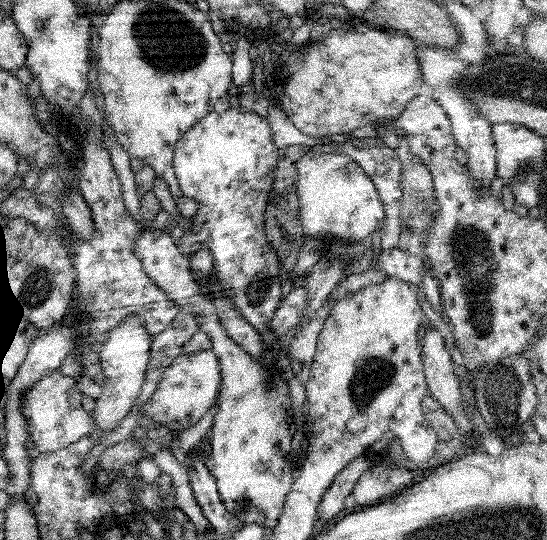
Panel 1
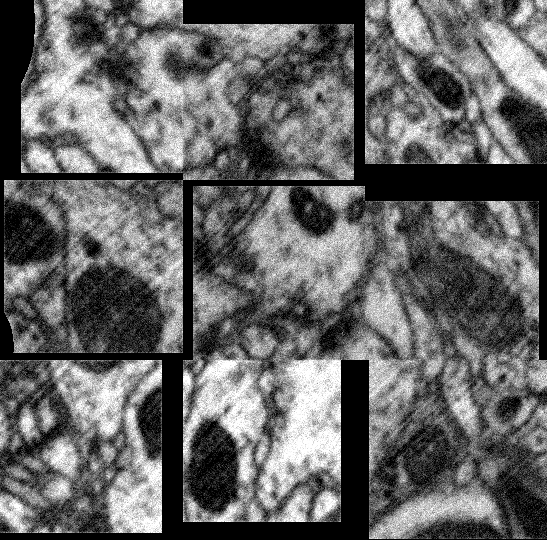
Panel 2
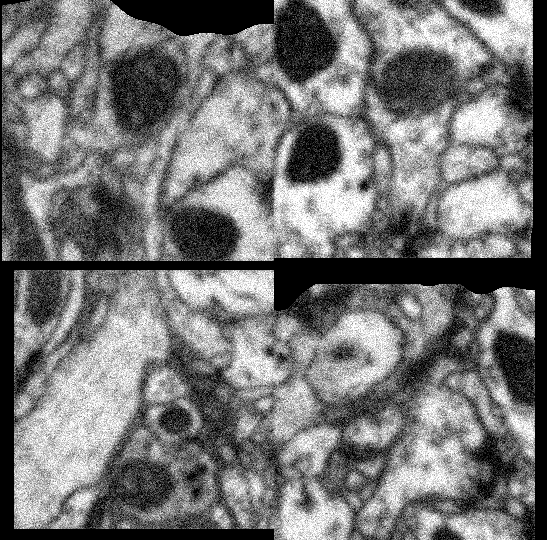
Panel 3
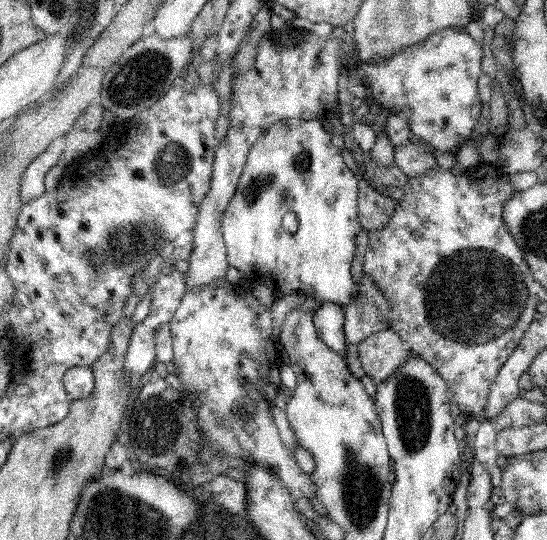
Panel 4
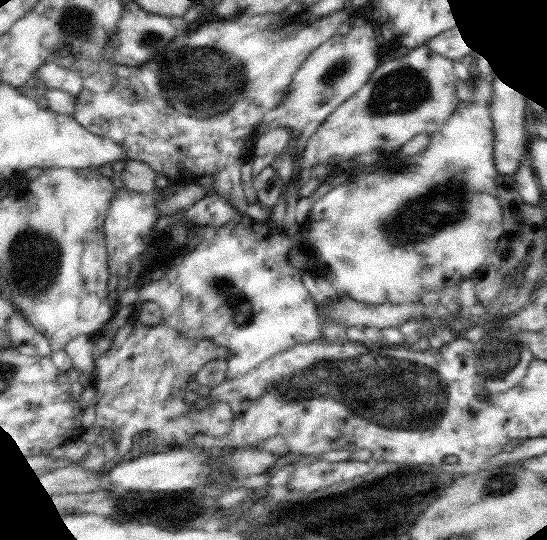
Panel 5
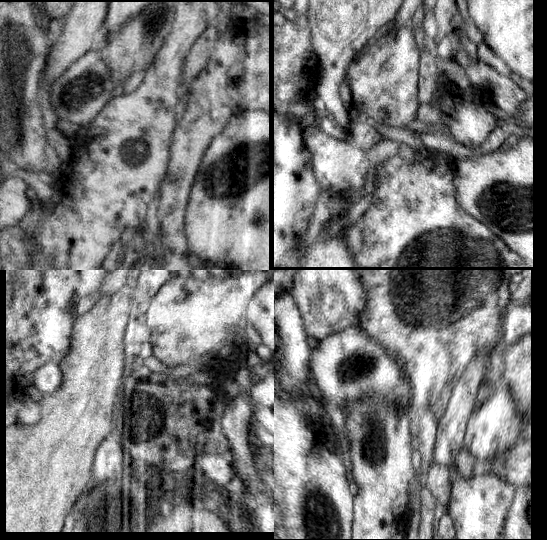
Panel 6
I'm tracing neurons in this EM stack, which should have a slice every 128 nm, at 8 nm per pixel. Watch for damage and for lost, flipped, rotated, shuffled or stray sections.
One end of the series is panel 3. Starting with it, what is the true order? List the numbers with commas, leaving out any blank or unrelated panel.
3, 6, 4, 2, 5, 1

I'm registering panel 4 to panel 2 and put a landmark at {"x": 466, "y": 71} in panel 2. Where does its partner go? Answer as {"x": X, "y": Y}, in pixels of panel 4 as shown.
{"x": 107, "y": 68}

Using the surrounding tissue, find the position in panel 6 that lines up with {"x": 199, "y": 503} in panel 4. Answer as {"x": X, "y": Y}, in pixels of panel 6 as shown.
{"x": 178, "y": 481}

